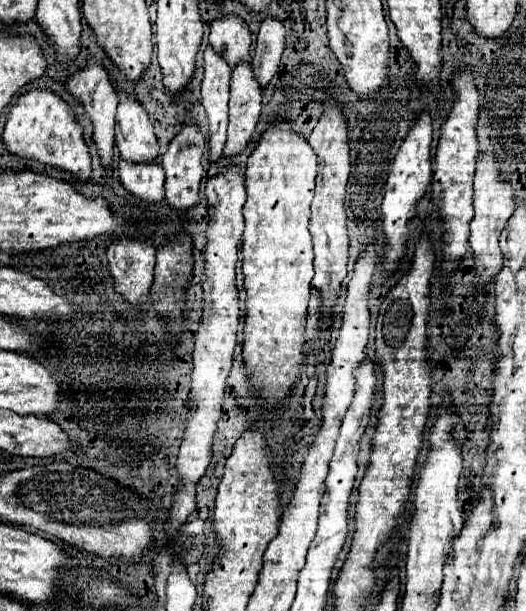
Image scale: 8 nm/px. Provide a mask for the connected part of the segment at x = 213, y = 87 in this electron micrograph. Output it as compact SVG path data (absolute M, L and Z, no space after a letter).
M212 45L204 51L204 79L202 79L202 105L210 121L210 157L216 161L222 155L228 127L228 99L230 99L232 69Z

